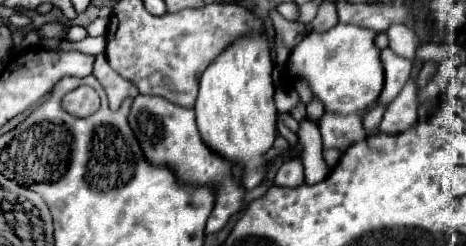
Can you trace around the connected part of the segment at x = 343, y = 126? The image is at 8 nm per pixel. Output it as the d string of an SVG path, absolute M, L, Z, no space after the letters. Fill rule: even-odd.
M362 112L352 114L352 116L324 114L320 118L320 132L322 132L322 140L324 140L324 150L326 148L346 150L348 146L366 138L366 134L362 134ZM342 142L344 142L344 146L342 146Z

